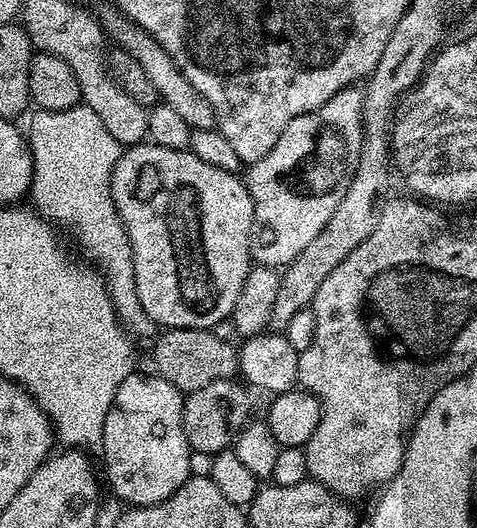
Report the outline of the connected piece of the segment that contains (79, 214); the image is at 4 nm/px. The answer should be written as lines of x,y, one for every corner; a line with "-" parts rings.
80,104
64,110
36,109
34,113
35,115
31,118
31,127
26,127
25,130
33,160
29,198
30,201
35,201
34,209
56,227
64,226
79,241
80,248
92,258
88,259
101,271
107,283
107,289
111,292
111,299
115,301
119,321
127,327
128,331
136,335
149,333
153,330
153,324
145,316
137,298
129,236
125,232
123,221
111,195
111,173
121,153
119,142
113,140
113,136
109,136
109,131
106,130
105,124
101,124
97,112
93,112
93,108
88,106

